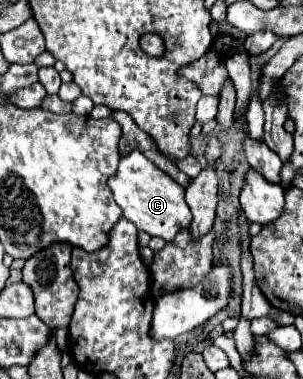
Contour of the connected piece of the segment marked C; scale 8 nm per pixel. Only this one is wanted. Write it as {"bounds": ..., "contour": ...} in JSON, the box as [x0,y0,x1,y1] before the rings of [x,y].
{"bounds":[107,151,191,241],"contour":[[[131,151],[129,155],[123,155],[117,173],[109,179],[107,185],[113,191],[113,197],[123,211],[123,217],[151,237],[173,241],[177,231],[191,223],[191,209],[185,203],[185,187],[171,179],[155,163],[151,163],[141,151]]]}

